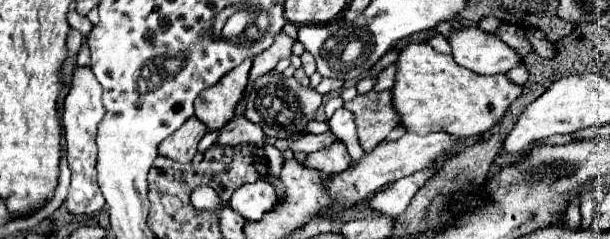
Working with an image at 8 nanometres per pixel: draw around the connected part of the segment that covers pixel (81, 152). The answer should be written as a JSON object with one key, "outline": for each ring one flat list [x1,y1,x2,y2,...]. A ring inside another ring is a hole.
{"outline":[[77,67,73,73,73,83,69,89,69,95,65,97,63,103,63,131,65,131,65,141,67,141,67,159,69,159,69,169,71,169,71,185,69,193,65,199,65,205,71,215,93,215,103,209,105,201,101,195,101,189,97,185,97,127,99,121,103,119,103,103,101,103,101,85,91,73,89,67]]}

